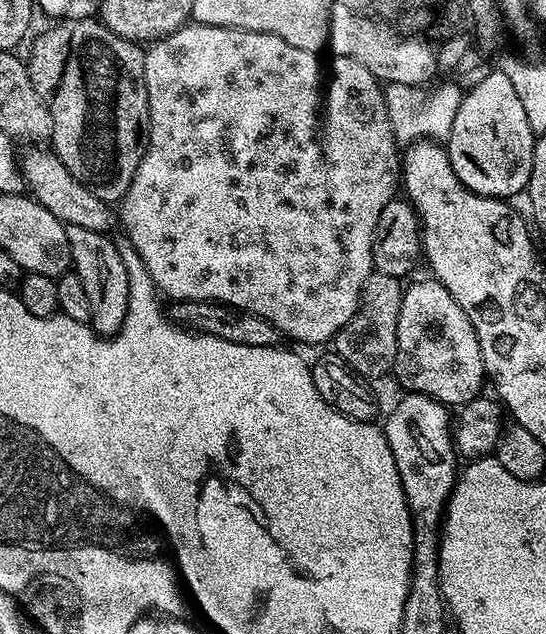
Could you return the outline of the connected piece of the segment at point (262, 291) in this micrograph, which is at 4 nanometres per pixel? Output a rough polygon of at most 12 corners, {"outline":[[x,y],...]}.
{"outline":[[191,21],[117,211],[168,300],[330,344],[401,187],[384,88]]}

